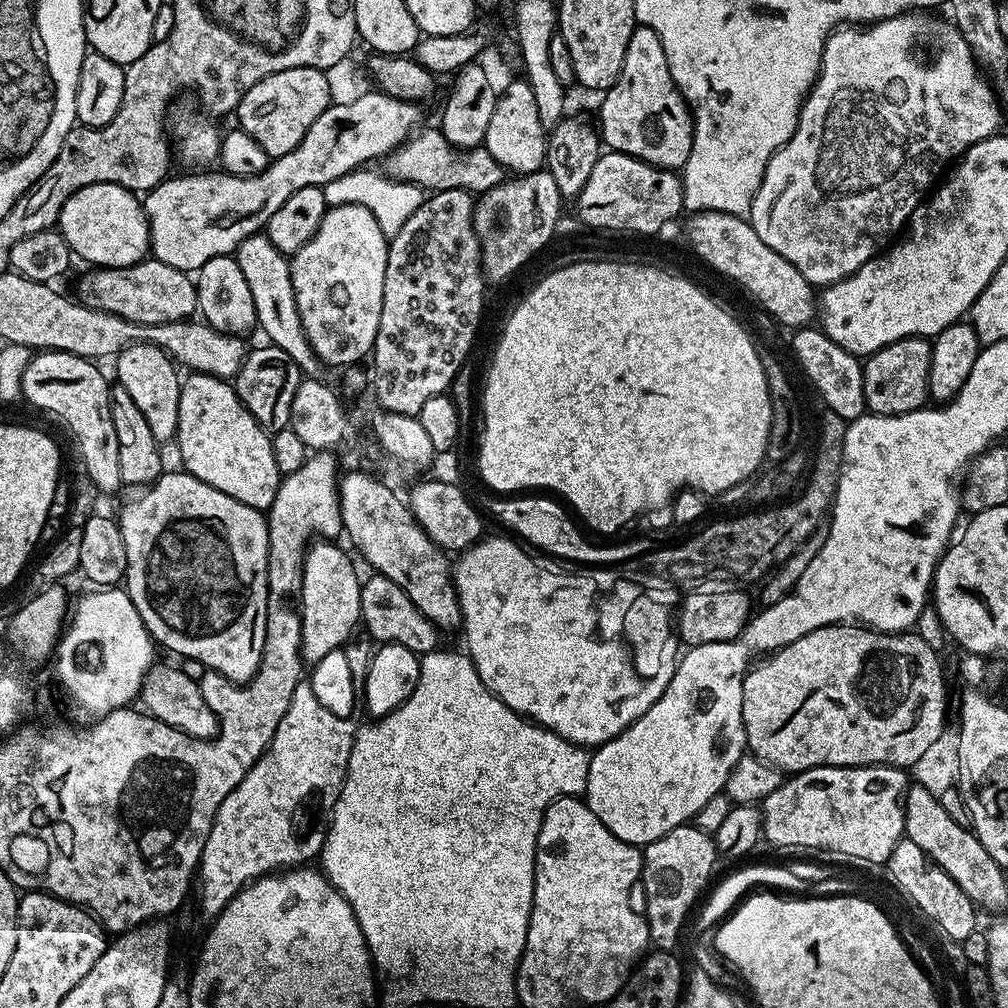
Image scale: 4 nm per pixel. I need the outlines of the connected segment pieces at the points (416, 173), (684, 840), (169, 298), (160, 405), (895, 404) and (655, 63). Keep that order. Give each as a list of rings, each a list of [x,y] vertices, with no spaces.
[[[425,127],[399,144],[393,152],[383,157],[382,168],[393,180],[407,184],[418,184],[421,189],[441,192],[451,188],[465,188],[467,192],[479,194],[502,184],[506,180],[506,169],[483,146],[467,150],[453,148],[439,127]]]
[[[689,822],[670,830],[670,834],[653,844],[643,845],[642,855],[644,869],[640,871],[639,883],[642,888],[644,884],[642,915],[648,922],[648,938],[657,949],[672,950],[680,940],[688,911],[697,907],[696,899],[700,895],[705,895],[704,887],[712,876],[712,863],[718,860],[716,843],[709,833],[698,830],[695,823]]]
[[[145,258],[129,268],[96,268],[80,280],[78,300],[88,308],[118,315],[130,322],[138,324],[162,324],[187,321],[197,311],[196,286],[193,277],[182,270],[174,270],[174,266],[166,266],[166,262],[158,262],[154,258]]]
[[[128,344],[117,355],[117,381],[126,386],[126,394],[134,398],[138,410],[146,417],[146,423],[161,442],[171,441],[178,426],[178,402],[180,401],[181,373],[171,356],[156,344]]]
[[[923,336],[902,338],[872,353],[862,364],[865,409],[873,416],[893,416],[925,407],[930,400],[928,379],[930,378],[931,361],[932,345]]]
[[[637,26],[630,34],[630,46],[626,46],[626,62],[622,62],[622,74],[618,82],[603,93],[600,104],[600,122],[598,131],[603,143],[613,152],[625,152],[634,158],[644,160],[655,168],[683,169],[686,158],[690,158],[692,149],[692,114],[684,95],[676,88],[674,78],[670,78],[670,66],[666,66],[666,50],[658,42],[654,30]]]

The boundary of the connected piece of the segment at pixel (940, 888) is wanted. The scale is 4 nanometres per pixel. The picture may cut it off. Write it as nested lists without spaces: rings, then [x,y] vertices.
[[[904,838],[894,846],[886,870],[892,875],[893,882],[912,899],[911,903],[925,912],[937,929],[945,931],[950,938],[963,942],[969,934],[977,931],[976,905],[970,898],[966,898],[966,894],[962,894],[962,886],[958,886],[958,882],[954,882],[954,878],[939,868],[919,846],[914,846],[914,842]]]

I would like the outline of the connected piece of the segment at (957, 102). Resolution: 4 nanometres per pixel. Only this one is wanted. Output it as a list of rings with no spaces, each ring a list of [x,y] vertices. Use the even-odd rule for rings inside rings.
[[[913,10],[905,12],[903,16],[879,20],[877,24],[840,26],[828,36],[820,63],[820,77],[804,100],[798,126],[790,142],[783,144],[766,166],[762,186],[758,186],[758,194],[754,194],[750,217],[750,223],[758,238],[762,238],[762,242],[766,242],[766,246],[770,246],[774,254],[782,254],[782,258],[786,258],[786,262],[790,262],[790,266],[794,266],[794,270],[798,270],[798,274],[806,278],[806,282],[814,286],[827,286],[853,276],[867,260],[880,255],[893,243],[894,238],[901,235],[902,229],[911,221],[916,207],[923,204],[929,193],[937,187],[949,165],[959,160],[966,149],[974,146],[974,142],[982,142],[1001,131],[1000,104],[996,101],[995,90],[988,85],[989,77],[972,57],[970,46],[966,38],[962,38],[956,25],[944,20],[939,20],[936,14],[929,14],[924,10]],[[911,48],[936,48],[936,57],[928,61],[919,60],[918,57],[912,56]]]

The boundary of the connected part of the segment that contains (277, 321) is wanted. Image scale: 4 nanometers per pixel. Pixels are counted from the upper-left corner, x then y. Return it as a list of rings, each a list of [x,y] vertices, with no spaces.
[[[264,234],[246,238],[236,247],[234,255],[242,275],[246,277],[246,282],[250,286],[250,294],[254,294],[254,310],[259,331],[264,331],[272,339],[269,340],[271,347],[286,350],[286,354],[294,358],[294,362],[305,377],[319,377],[322,362],[316,357],[316,351],[306,338],[302,318],[298,314],[298,302],[294,302],[292,266],[289,257],[279,252],[274,242],[270,242]]]

